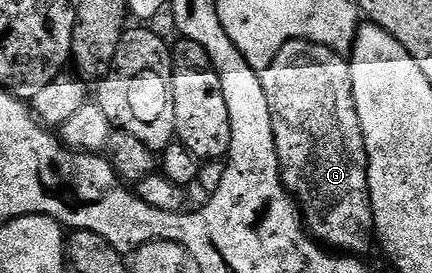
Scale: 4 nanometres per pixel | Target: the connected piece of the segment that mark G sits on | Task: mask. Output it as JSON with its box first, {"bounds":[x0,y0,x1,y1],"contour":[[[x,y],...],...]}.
{"bounds":[261,41,374,255],"contour":[[[289,41],[279,55],[275,55],[271,67],[263,70],[261,82],[271,107],[281,178],[286,191],[297,203],[309,236],[330,250],[345,255],[365,255],[374,232],[373,208],[369,198],[367,147],[359,123],[359,111],[355,107],[349,61],[314,41]]]}

